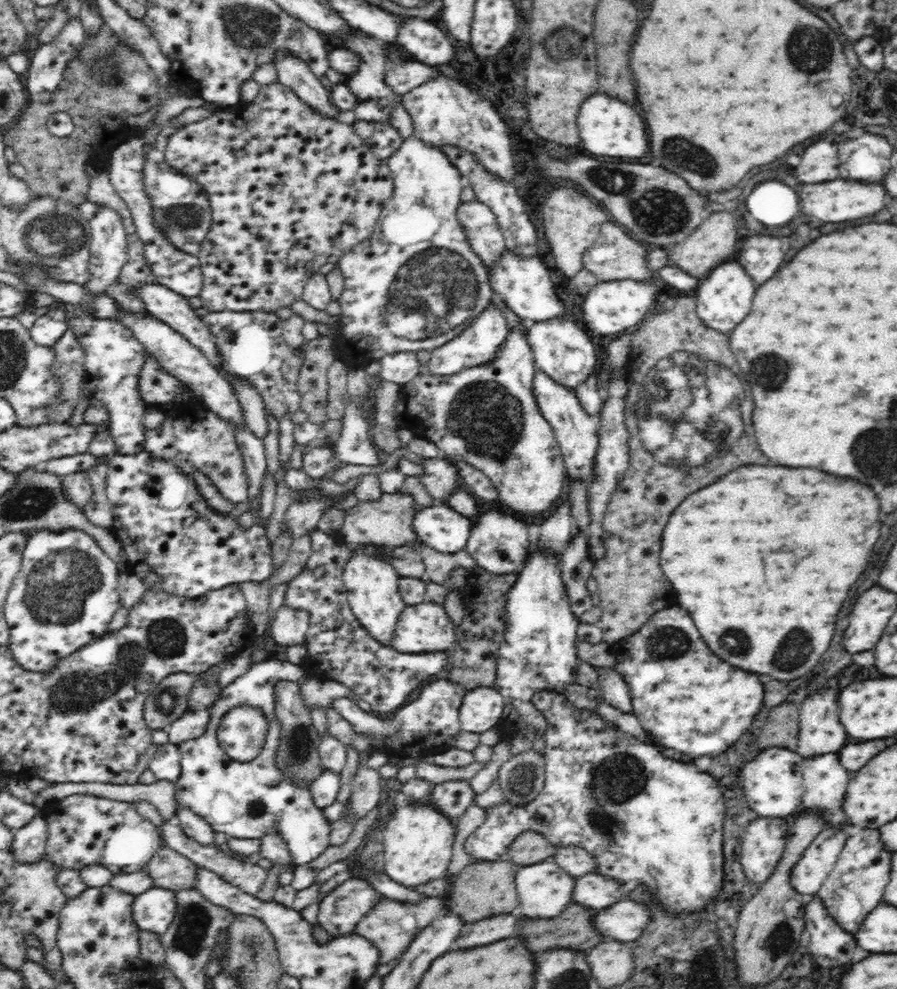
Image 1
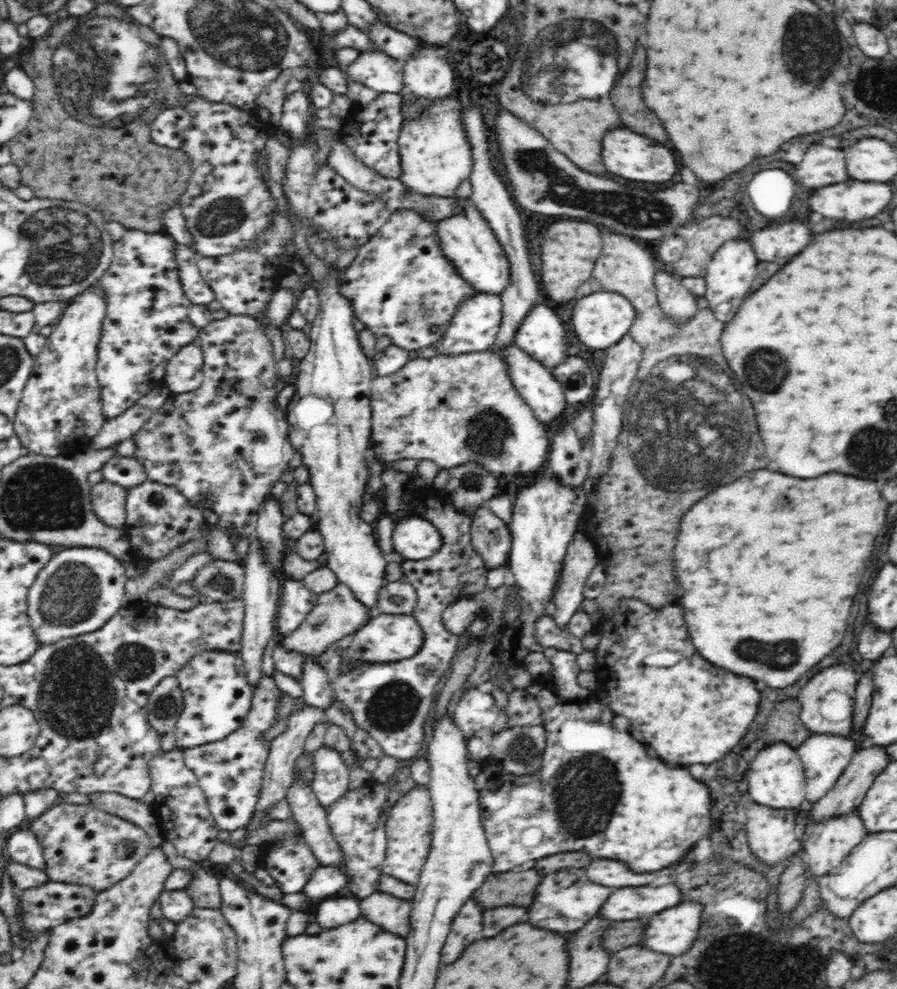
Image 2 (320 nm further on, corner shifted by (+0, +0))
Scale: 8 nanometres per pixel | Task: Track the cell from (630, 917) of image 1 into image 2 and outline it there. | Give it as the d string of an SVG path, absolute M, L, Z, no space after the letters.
M684 901L648 918L641 945L654 952L680 956L692 948L702 922L702 906Z

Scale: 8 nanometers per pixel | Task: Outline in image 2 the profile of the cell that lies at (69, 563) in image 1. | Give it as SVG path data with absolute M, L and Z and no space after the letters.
M57 548L50 562L28 588L30 625L39 645L97 631L122 609L126 592L126 564L100 548Z

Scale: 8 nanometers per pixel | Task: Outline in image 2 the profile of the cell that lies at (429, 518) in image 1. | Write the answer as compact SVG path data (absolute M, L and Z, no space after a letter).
M408 516L399 521L392 533L392 544L403 559L424 560L438 552L442 537L429 520Z

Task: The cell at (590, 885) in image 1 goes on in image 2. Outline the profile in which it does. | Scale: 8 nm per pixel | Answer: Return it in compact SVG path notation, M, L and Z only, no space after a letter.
M672 883L658 888L650 888L650 886L620 888L606 900L599 916L618 922L643 920L652 918L658 912L672 908L681 901L682 891Z

